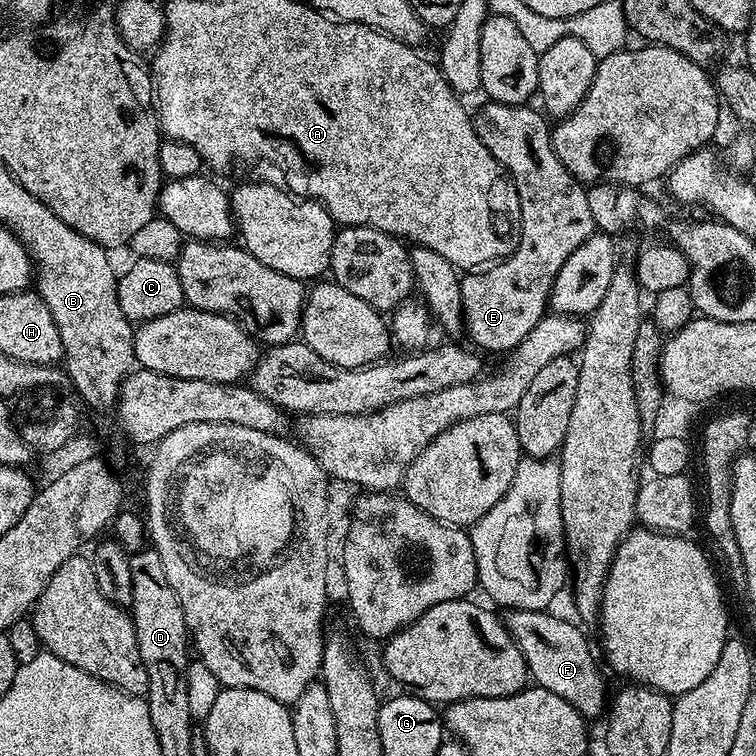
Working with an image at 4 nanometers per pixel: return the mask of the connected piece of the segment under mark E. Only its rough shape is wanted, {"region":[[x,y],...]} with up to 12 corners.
{"region":[[484,102],[482,146],[518,190],[511,256],[460,281],[466,336],[510,353],[596,228],[532,106]]}

